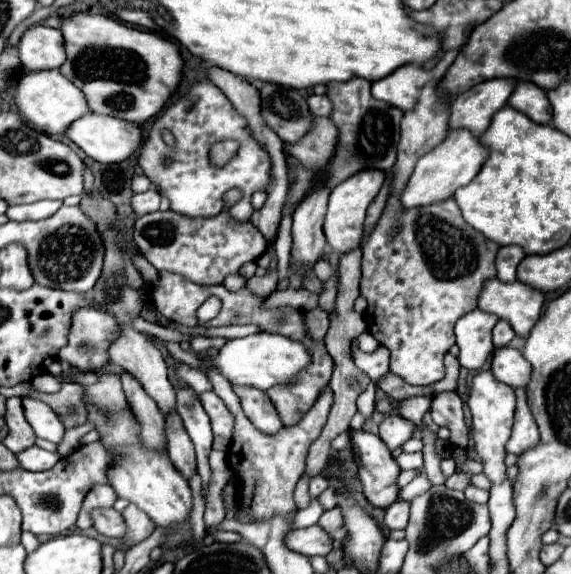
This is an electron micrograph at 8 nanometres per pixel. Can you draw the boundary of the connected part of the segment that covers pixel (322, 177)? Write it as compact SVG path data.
M352 78L346 82L328 82L326 84L326 96L332 102L332 112L330 120L334 122L338 130L338 144L334 150L334 156L330 162L314 172L310 168L304 168L294 156L286 156L286 166L294 174L294 182L290 186L290 196L288 196L288 206L290 212L296 210L296 206L304 200L304 196L314 188L314 186L328 186L334 188L342 180L350 178L352 174L360 170L390 170L396 162L396 146L400 138L400 120L402 120L402 110L396 106L388 106L382 100L376 100L370 94L370 82L364 78Z

